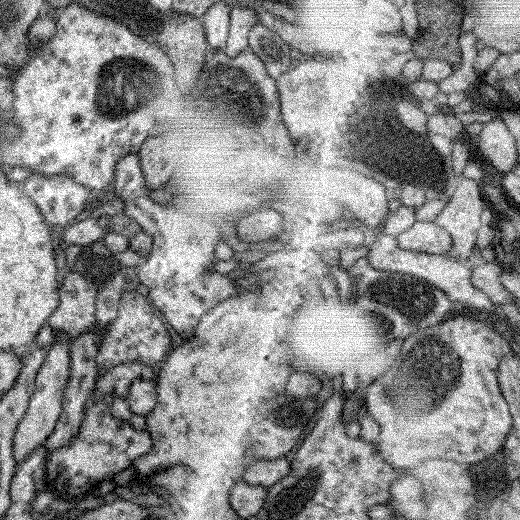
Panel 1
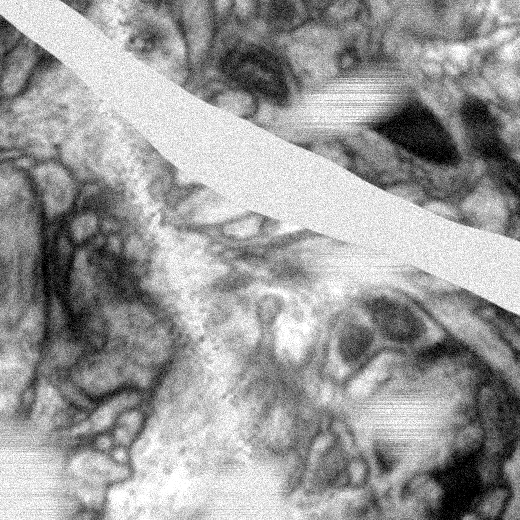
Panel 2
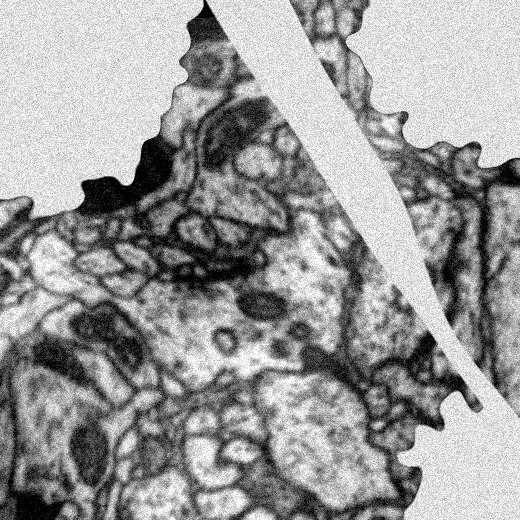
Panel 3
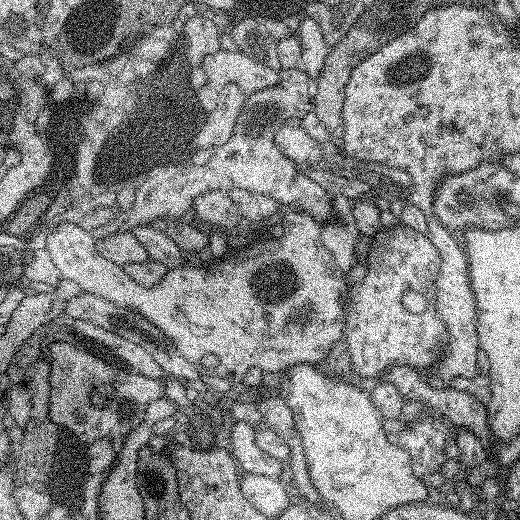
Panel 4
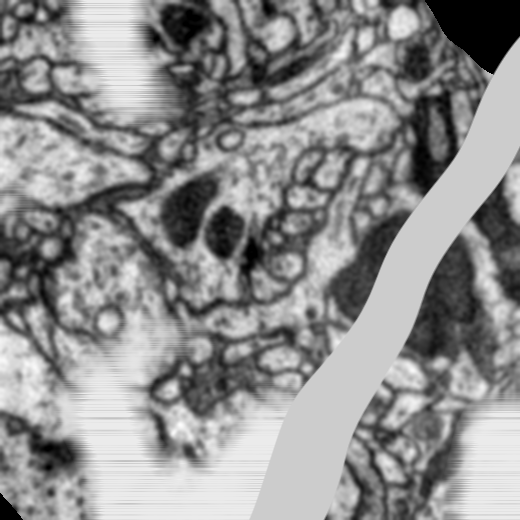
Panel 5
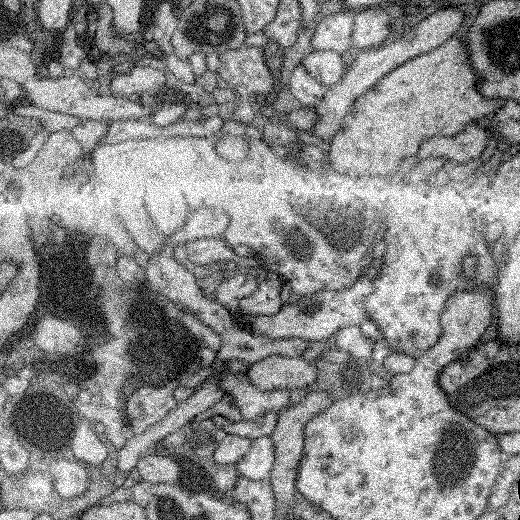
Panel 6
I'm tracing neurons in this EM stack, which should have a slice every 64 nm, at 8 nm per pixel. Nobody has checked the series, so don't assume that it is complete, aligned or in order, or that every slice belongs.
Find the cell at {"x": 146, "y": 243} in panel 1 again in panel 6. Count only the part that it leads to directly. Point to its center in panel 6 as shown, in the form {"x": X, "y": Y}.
{"x": 349, "y": 339}

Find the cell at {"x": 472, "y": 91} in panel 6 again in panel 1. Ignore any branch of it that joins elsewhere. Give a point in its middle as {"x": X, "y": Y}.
{"x": 209, "y": 386}

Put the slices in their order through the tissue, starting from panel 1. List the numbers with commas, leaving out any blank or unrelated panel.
1, 2, 3, 4, 5, 6

